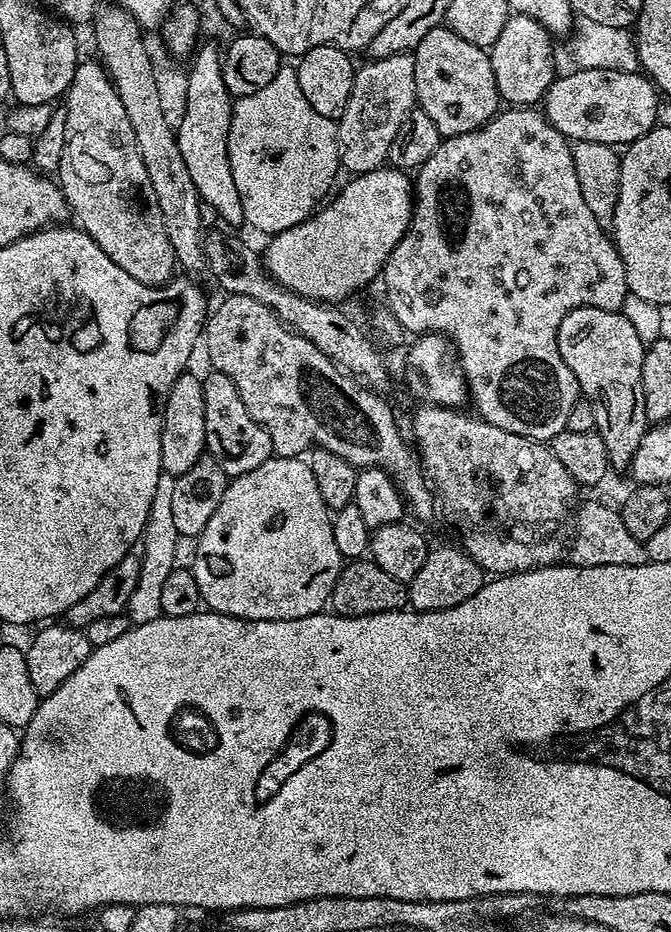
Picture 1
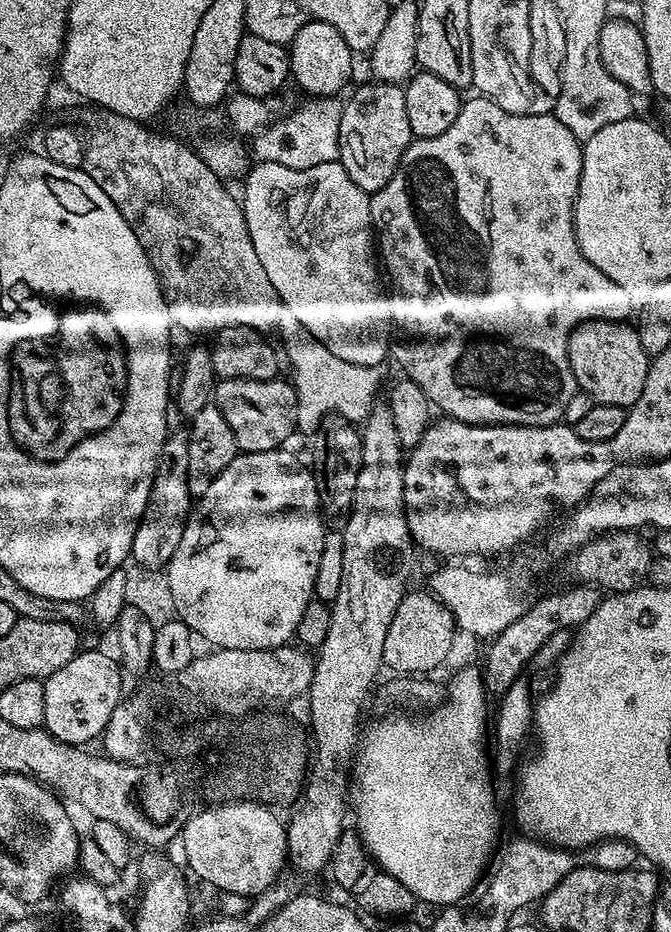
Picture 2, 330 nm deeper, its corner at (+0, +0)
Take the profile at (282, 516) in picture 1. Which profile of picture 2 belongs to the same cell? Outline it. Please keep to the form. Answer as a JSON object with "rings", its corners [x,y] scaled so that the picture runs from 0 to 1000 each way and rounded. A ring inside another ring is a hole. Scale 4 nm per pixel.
{"rings":[[[396,483],[395,485],[358,485],[313,517],[313,526],[301,530],[291,538],[286,550],[280,553],[277,569],[271,569],[271,582],[265,582],[265,590],[259,590],[259,599],[253,599],[247,615],[253,624],[255,636],[259,639],[262,661],[294,683],[298,682],[317,696],[337,697],[402,697],[408,694],[428,692],[440,683],[444,666],[456,650],[469,641],[468,620],[474,620],[474,603],[480,600],[480,582],[486,570],[486,558],[477,547],[477,535],[471,525],[471,512],[463,501],[453,502],[453,498],[431,483]]]}

